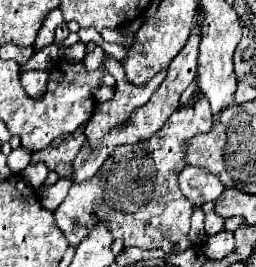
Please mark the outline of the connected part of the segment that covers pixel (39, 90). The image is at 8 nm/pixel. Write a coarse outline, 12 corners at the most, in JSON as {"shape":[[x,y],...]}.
{"shape":[[21,71],[19,81],[31,97],[45,93],[47,71]]}

